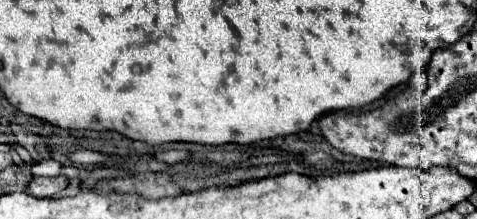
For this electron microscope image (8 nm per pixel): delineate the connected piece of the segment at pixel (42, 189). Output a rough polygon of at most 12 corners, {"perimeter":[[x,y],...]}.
{"perimeter":[[35,176],[25,192],[51,198],[67,188],[67,178]]}

